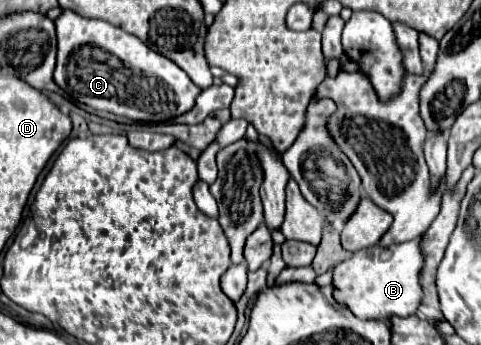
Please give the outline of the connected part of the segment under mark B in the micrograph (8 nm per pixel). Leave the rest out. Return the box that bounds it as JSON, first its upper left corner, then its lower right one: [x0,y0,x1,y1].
[332,239,422,319]

